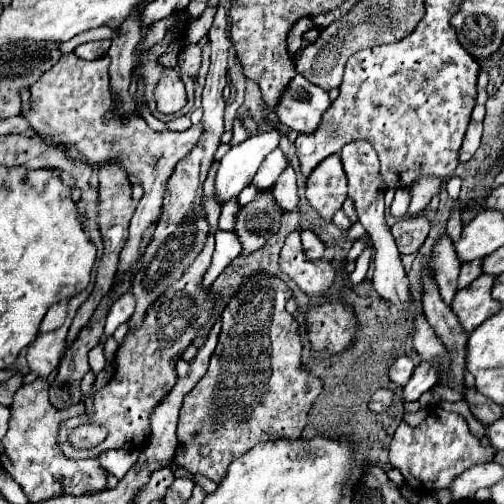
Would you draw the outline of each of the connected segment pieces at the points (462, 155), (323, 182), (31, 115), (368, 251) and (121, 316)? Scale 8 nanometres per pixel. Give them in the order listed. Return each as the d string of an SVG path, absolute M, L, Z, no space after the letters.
M476 105L472 111L471 119L465 133L465 137L459 152L459 161L468 161L479 148L483 133L483 120L485 117L485 106Z
M329 155L329 159L321 161L307 179L305 195L321 219L331 221L333 213L347 199L345 173L339 155Z
M75 53L63 55L49 71L41 75L37 83L29 87L29 111L25 119L35 135L47 139L49 145L61 147L75 161L89 163L91 167L101 167L107 163L117 163L125 169L131 183L145 189L145 197L139 201L137 211L131 219L129 239L121 251L119 269L129 269L139 259L139 245L143 233L159 217L161 201L165 195L165 185L181 157L193 149L201 137L201 125L193 125L183 133L173 131L153 131L145 119L133 111L131 115L119 115L117 109L121 101L113 95L109 85L109 57L103 55L93 61L79 59Z
M367 247L355 261L355 270L349 275L353 285L359 285L365 279L371 262L373 248Z
M131 293L121 295L121 297L111 305L111 311L109 311L107 321L105 321L105 335L111 337L113 331L133 315L133 311L135 311L135 295L131 295Z

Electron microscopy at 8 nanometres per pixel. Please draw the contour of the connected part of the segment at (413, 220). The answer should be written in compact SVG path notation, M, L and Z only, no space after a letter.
M423 215L401 217L393 225L393 231L391 231L391 235L393 235L393 239L395 239L401 255L417 253L417 249L425 241L427 233L429 233L429 219L423 217Z

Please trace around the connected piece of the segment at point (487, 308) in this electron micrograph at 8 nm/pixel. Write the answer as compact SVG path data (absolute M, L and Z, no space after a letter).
M481 275L465 289L457 291L451 303L451 311L457 315L459 325L465 333L471 333L477 329L489 315L495 315L503 305L499 301L493 301L491 287L495 277Z

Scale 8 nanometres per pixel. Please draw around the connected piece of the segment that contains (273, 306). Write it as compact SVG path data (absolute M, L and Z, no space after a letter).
M257 273L257 275L251 275L247 277L239 291L235 293L235 297L231 297L229 305L225 307L223 315L221 315L221 321L223 321L223 327L221 327L221 335L219 335L219 343L211 355L211 363L209 363L209 369L207 373L203 375L203 379L193 387L193 391L185 397L183 401L183 407L181 407L181 415L179 415L179 425L177 425L177 441L179 441L179 447L175 449L175 455L173 455L173 463L177 467L183 467L187 469L191 475L205 475L209 477L211 481L219 483L221 477L225 475L225 469L229 467L229 463L241 455L245 455L249 449L253 449L257 443L265 443L265 441L277 441L277 439L297 439L301 435L301 429L305 427L305 421L307 421L307 413L315 401L315 397L319 395L321 391L321 381L311 375L309 371L301 369L301 337L299 337L299 331L297 331L297 321L285 311L285 303L287 299L291 299L291 289L287 287L285 281L281 281L279 277L273 277L273 275L267 275L267 273Z

